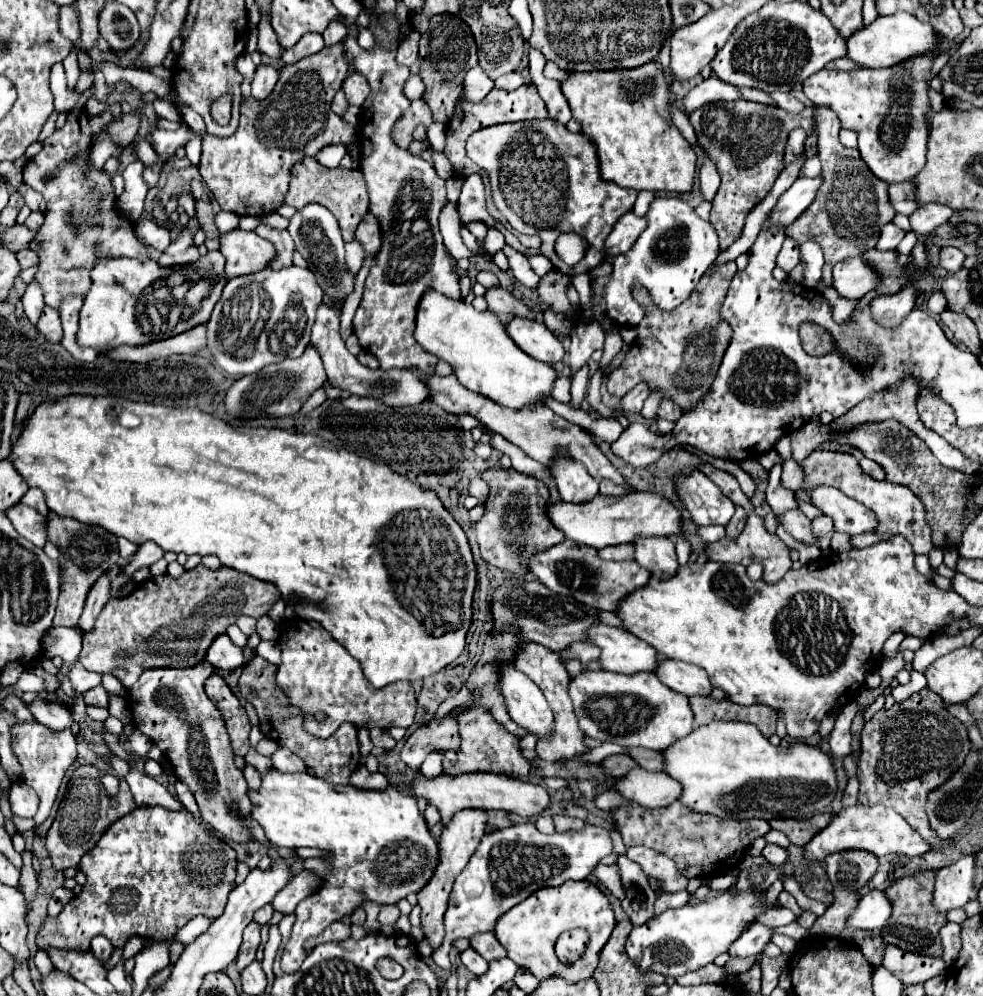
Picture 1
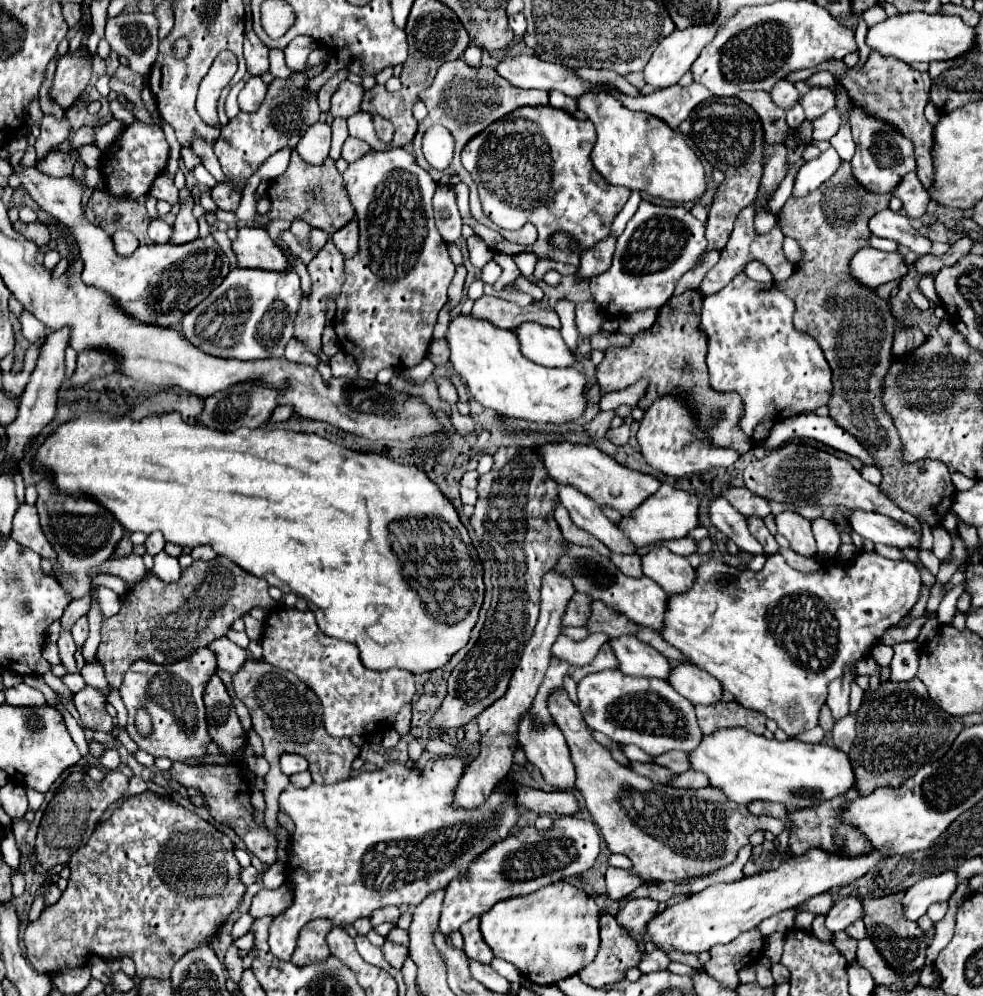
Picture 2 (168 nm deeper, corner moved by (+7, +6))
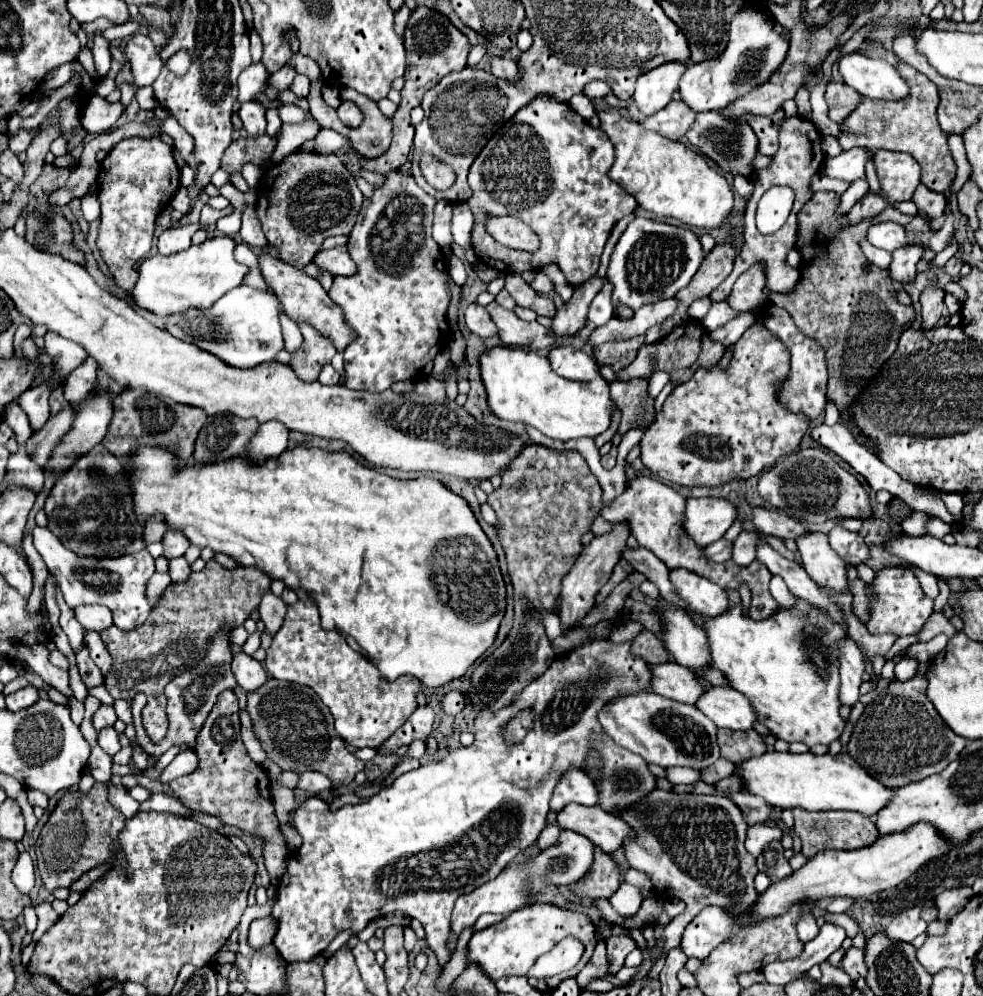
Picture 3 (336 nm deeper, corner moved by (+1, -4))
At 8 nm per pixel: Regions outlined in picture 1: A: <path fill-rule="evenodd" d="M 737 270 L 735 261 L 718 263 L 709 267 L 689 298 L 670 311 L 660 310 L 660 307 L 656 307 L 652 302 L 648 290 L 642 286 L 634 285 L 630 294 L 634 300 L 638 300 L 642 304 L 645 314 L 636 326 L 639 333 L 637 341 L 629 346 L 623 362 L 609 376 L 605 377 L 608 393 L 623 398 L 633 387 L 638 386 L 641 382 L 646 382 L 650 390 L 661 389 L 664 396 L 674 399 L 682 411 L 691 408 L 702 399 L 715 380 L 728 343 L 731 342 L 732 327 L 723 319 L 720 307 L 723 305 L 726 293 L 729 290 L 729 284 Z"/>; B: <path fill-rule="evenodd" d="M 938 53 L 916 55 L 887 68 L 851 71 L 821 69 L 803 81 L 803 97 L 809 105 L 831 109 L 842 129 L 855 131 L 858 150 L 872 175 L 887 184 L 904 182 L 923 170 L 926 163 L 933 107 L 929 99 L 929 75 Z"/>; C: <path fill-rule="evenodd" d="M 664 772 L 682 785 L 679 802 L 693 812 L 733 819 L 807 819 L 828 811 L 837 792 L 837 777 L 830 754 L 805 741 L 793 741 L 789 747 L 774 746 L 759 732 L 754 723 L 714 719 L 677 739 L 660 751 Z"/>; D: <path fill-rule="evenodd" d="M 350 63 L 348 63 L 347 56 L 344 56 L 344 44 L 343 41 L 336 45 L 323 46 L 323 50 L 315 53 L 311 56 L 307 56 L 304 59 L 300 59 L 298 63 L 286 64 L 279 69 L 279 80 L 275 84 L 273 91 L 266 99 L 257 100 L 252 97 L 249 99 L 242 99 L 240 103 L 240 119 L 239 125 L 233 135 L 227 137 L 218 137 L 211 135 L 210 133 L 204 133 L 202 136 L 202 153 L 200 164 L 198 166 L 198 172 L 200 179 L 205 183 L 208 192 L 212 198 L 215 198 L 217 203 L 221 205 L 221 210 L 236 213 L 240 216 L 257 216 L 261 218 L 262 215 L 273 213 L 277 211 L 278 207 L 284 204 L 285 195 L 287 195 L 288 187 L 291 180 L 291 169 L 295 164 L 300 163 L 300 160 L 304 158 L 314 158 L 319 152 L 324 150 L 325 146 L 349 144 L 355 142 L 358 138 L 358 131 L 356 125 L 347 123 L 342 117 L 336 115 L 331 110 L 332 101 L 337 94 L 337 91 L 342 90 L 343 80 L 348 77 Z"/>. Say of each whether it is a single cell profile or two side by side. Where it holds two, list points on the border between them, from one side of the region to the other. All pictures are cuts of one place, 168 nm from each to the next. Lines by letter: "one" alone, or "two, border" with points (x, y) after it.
A: one
B: one
C: one
D: one

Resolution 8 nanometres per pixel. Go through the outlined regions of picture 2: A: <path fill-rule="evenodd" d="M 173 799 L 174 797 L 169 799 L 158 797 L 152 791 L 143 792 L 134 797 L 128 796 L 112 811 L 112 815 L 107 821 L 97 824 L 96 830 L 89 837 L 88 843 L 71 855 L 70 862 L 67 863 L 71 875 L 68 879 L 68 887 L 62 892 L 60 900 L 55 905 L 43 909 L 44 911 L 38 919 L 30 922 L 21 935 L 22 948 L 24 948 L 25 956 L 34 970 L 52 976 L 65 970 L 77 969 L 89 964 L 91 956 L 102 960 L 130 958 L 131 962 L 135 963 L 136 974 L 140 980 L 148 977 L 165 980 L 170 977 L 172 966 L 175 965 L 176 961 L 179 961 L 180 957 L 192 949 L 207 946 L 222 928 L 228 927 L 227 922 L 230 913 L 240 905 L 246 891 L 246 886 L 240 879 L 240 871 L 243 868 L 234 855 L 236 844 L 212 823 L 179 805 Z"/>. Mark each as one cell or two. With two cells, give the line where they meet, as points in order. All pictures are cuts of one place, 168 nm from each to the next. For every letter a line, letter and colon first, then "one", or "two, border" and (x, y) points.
A: one

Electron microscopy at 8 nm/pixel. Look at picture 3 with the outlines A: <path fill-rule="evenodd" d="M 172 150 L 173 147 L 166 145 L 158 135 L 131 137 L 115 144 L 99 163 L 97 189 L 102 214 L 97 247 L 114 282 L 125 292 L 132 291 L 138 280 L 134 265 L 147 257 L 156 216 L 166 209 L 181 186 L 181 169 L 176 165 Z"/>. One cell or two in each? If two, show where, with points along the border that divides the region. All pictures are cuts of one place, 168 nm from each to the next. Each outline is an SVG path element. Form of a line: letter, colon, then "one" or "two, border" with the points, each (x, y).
A: one

